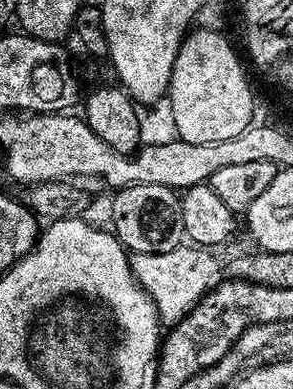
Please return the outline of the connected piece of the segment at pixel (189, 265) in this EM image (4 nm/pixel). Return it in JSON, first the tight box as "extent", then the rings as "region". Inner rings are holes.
{"extent":[130,245,222,325],"region":[[[182,245],[169,252],[137,253],[130,258],[137,281],[152,298],[162,324],[174,325],[180,322],[209,290],[221,283],[222,262],[210,253],[202,246]]]}

